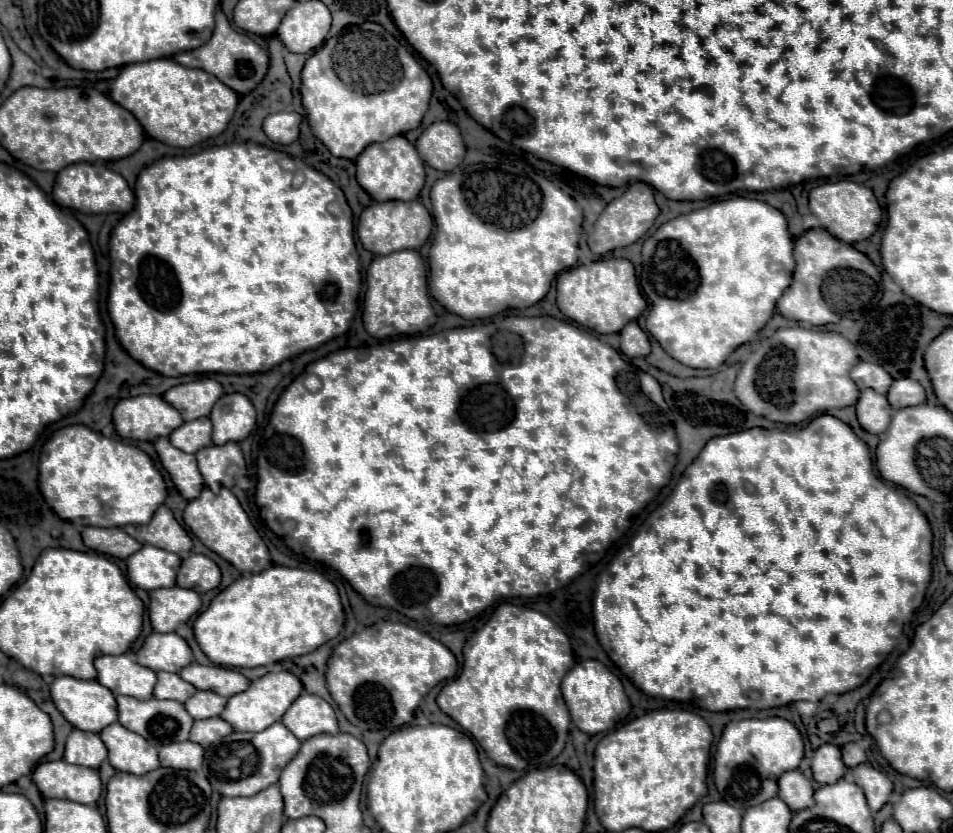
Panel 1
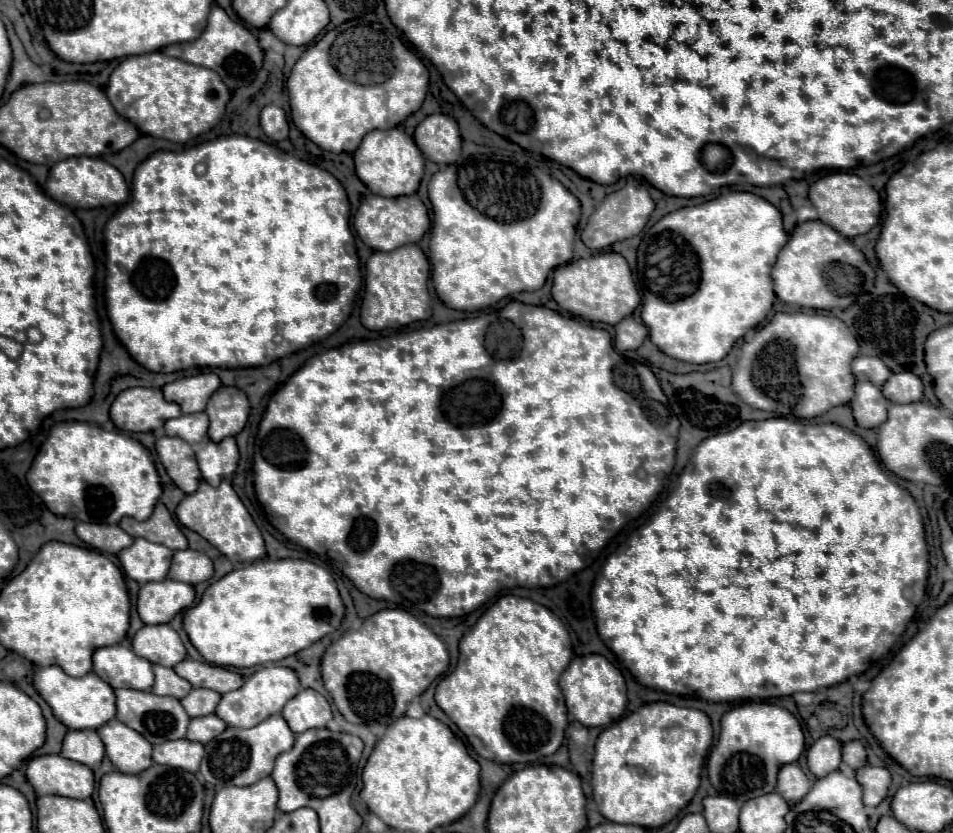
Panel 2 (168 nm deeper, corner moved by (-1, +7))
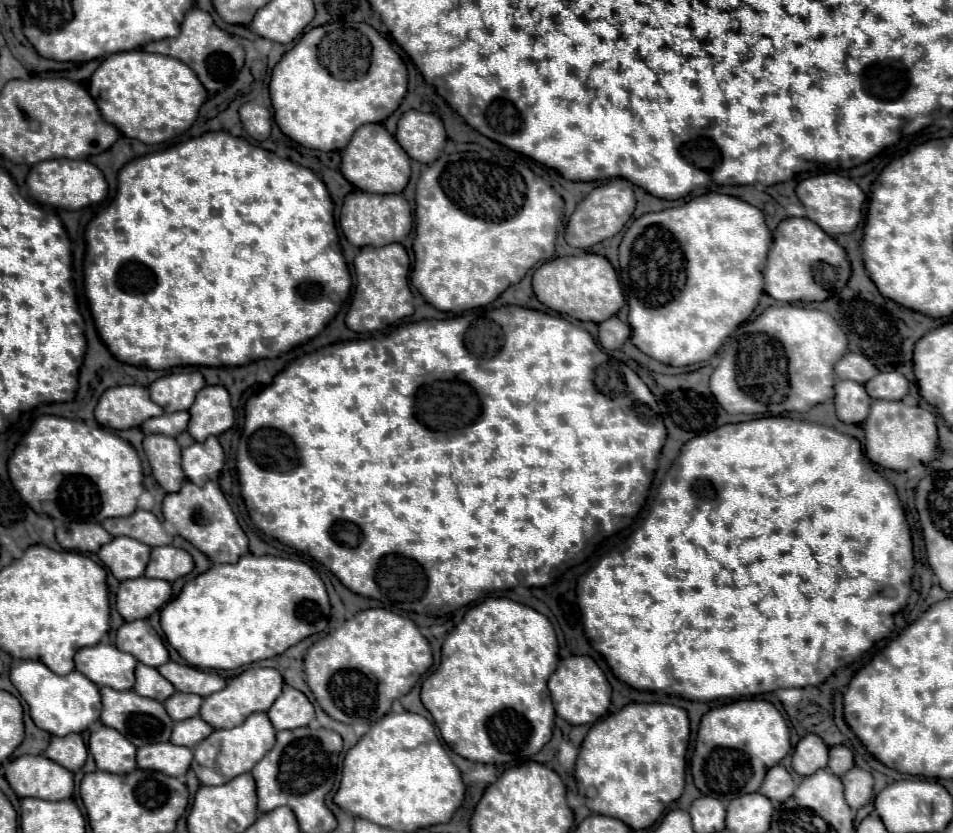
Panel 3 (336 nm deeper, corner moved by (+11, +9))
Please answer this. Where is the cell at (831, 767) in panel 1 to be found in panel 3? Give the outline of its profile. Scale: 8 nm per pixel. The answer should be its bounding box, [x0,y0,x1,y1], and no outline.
[793,735,827,775]

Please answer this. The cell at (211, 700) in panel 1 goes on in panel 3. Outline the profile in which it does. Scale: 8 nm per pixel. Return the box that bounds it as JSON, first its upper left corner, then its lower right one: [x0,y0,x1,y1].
[163,693,203,721]

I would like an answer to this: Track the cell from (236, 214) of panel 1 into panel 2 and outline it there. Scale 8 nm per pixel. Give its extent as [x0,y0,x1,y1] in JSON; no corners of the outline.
[105,135,361,373]

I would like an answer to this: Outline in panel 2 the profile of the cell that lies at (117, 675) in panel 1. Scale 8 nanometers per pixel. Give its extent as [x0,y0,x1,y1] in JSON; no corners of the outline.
[93,645,153,691]

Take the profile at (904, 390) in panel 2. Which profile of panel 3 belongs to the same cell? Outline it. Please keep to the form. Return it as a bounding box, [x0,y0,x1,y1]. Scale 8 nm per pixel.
[865,371,909,401]

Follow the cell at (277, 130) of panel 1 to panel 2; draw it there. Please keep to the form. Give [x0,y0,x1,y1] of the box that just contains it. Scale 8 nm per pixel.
[261,105,289,143]

